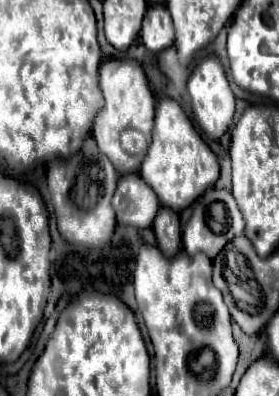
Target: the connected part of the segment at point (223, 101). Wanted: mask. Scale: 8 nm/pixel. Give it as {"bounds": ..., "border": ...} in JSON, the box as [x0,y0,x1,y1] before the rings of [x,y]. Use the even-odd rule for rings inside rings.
{"bounds":[187,57,235,141],"border":[[[205,57],[191,73],[189,83],[187,83],[187,91],[191,95],[191,107],[193,107],[193,115],[195,115],[197,125],[201,127],[201,131],[209,139],[219,141],[223,137],[223,133],[229,129],[233,115],[235,115],[235,95],[229,87],[229,81],[225,77],[221,61],[217,57]]]}

